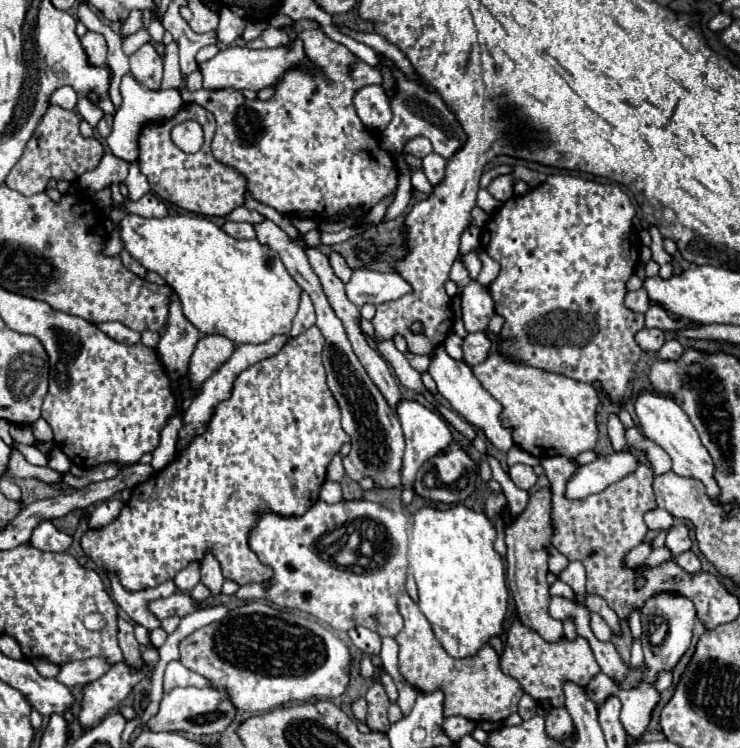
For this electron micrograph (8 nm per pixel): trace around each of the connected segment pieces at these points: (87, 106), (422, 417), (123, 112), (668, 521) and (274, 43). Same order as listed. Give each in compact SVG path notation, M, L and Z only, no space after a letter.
M79 98L79 100L77 100L77 110L79 110L79 114L81 114L93 128L95 128L97 122L105 116L103 110L101 110L99 106L95 106L93 102L89 102L87 98Z
M401 400L397 406L397 416L401 420L403 432L405 432L405 456L403 456L403 492L401 492L401 504L409 506L413 500L413 482L415 482L415 474L417 470L433 456L441 454L443 450L447 450L453 444L453 436L451 430L447 426L447 422L433 410L421 406L419 402L407 402Z
M125 76L121 80L121 96L123 96L123 104L117 110L115 118L113 118L113 130L111 136L107 138L107 144L111 148L111 152L127 162L135 162L139 156L139 132L141 126L149 120L169 120L171 116L175 116L181 108L183 108L183 100L179 90L143 90L143 86L133 78L133 76Z
M661 508L647 512L645 522L647 522L649 530L671 530L673 528L673 516L667 510L661 510Z
M267 26L261 36L253 42L247 42L249 48L279 48L279 46L285 46L289 44L291 38L289 38L289 32L285 32L283 28L275 28L275 26Z

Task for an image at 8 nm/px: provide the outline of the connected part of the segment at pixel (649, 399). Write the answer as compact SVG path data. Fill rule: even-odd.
M641 390L637 400L635 400L635 412L637 412L643 434L649 440L657 442L671 456L671 460L673 460L671 470L675 474L691 476L691 478L701 480L705 484L705 488L707 488L707 494L711 498L717 498L719 496L719 486L715 484L715 478L713 478L713 472L715 472L713 460L711 460L707 448L701 444L701 438L699 438L695 426L691 424L689 416L681 410L681 406L677 406L677 402L671 396Z

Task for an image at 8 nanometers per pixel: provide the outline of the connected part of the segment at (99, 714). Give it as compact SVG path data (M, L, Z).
M115 664L109 668L107 674L103 674L99 680L91 682L83 690L83 702L81 702L81 714L79 722L83 730L91 730L95 724L103 720L103 716L117 708L123 698L131 692L131 688L139 682L137 674L129 672L129 666Z

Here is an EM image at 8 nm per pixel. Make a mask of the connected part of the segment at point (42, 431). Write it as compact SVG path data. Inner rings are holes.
M39 418L39 420L33 424L33 434L35 434L37 440L51 440L51 438L53 438L51 426L49 426L43 418Z

